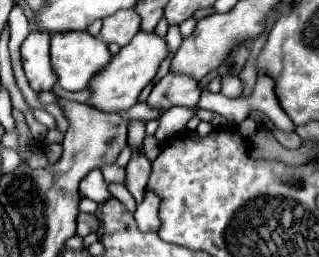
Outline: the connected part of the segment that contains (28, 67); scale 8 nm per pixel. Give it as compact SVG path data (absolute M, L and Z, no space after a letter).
M30 32L22 44L22 64L26 78L34 92L52 90L56 84L54 68L50 64L50 34L48 32Z

